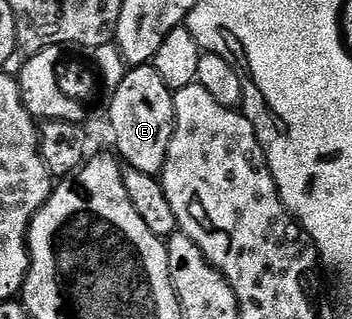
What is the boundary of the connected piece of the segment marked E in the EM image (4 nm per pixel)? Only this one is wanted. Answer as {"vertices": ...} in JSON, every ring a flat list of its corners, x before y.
{"vertices":[[154,65,133,66,124,73,121,84,110,95,111,126,115,129,118,157,126,165,156,176,162,175,169,148,171,130,175,126,175,96,157,76]]}

